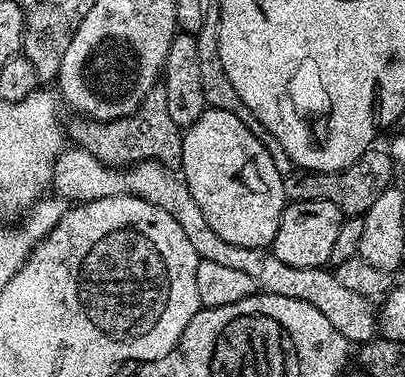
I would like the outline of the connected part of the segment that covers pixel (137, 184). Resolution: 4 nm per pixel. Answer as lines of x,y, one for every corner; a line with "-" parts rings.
67,147
55,159
55,166
51,172
51,185
58,196
67,198
68,202
71,203
96,201
110,197
145,199
145,203
153,203
157,207
161,207
161,211
165,211
168,215
173,215
173,219
177,219
181,231
185,231
185,235
189,235
189,243
193,243
193,251
197,251
200,261
217,263
241,271
244,275
250,275
255,280
256,290
273,295
285,295
285,299
301,299
301,303
309,303
309,307
317,307
317,311
321,311
321,315
325,315
325,319
329,319
329,323
333,323
333,327
337,327
337,331
341,331
341,335
348,343
374,341
377,336
376,306
365,295
357,295
353,291
348,291
337,280
330,268
289,267
289,263
277,259
277,255
273,255
270,248
237,247
237,243
225,243
225,239
221,239
221,235
217,235
217,231
213,231
213,227
209,227
209,219
205,219
205,215
201,215
201,207
197,207
197,199
193,199
186,181
174,168
162,165
157,161
136,161
134,165
116,167
99,161
93,155
89,155
89,151
78,147

